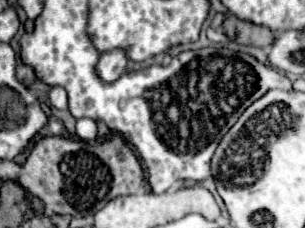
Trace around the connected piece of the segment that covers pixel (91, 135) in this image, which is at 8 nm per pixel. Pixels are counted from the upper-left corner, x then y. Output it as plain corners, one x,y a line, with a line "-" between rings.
78,119
76,135
82,141
94,141
96,139
96,121
92,121
92,119

